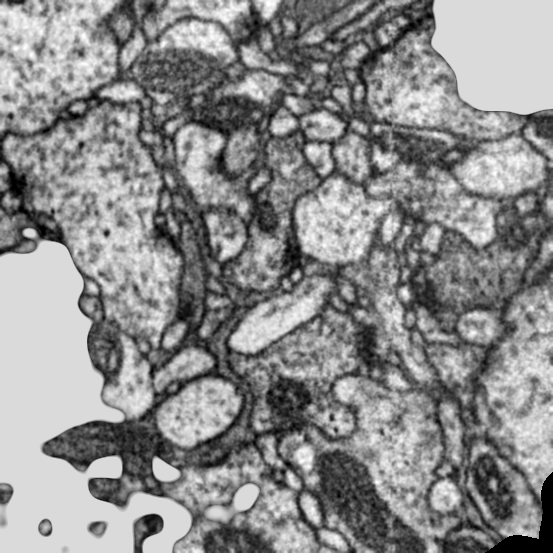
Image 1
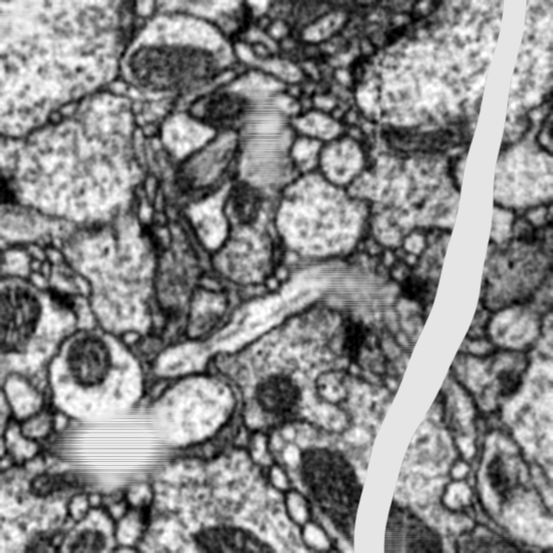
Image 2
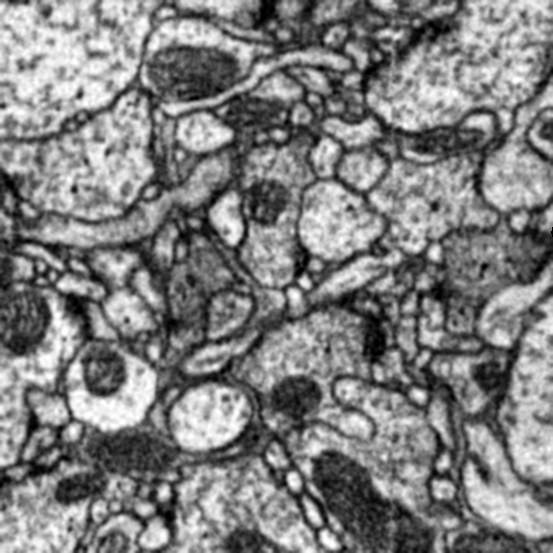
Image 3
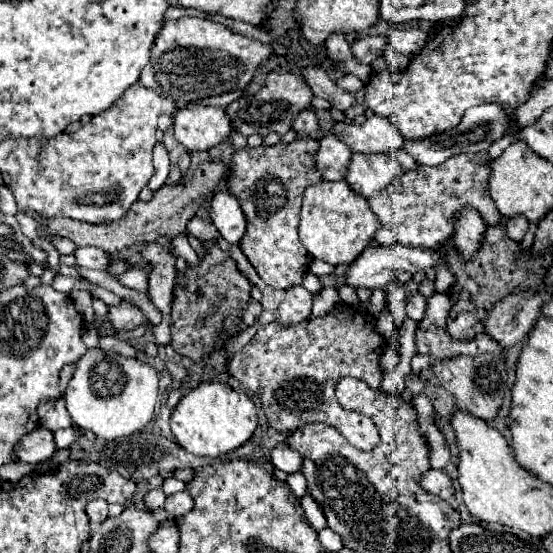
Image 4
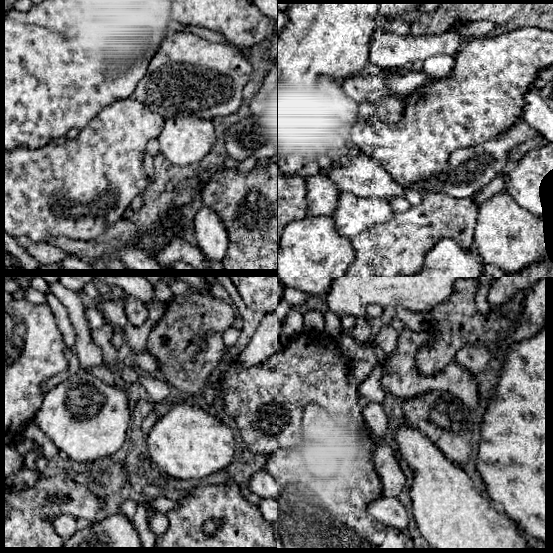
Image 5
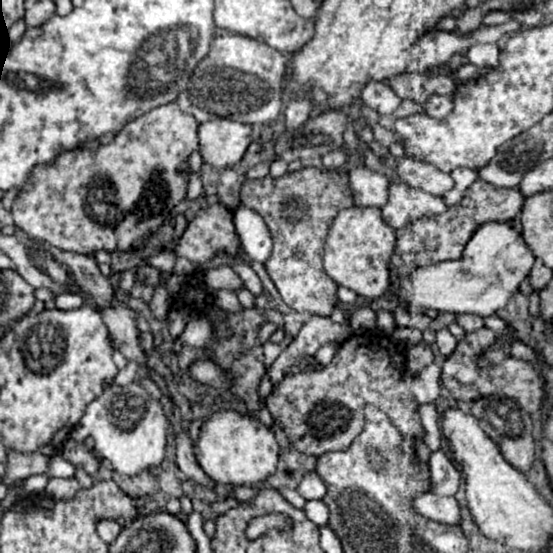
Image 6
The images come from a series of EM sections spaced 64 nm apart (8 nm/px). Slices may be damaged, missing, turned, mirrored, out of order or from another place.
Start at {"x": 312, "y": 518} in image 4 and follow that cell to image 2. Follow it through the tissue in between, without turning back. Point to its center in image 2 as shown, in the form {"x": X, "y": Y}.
{"x": 298, "y": 510}

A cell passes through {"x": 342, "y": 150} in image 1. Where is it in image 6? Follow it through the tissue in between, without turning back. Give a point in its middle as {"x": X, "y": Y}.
{"x": 406, "y": 204}

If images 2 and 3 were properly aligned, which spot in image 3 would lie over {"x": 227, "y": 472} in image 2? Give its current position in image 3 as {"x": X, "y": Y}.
{"x": 239, "y": 475}

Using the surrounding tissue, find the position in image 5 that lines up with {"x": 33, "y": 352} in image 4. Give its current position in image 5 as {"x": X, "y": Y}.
{"x": 9, "y": 364}

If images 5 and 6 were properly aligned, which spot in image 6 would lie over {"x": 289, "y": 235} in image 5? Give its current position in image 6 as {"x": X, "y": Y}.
{"x": 333, "y": 226}

